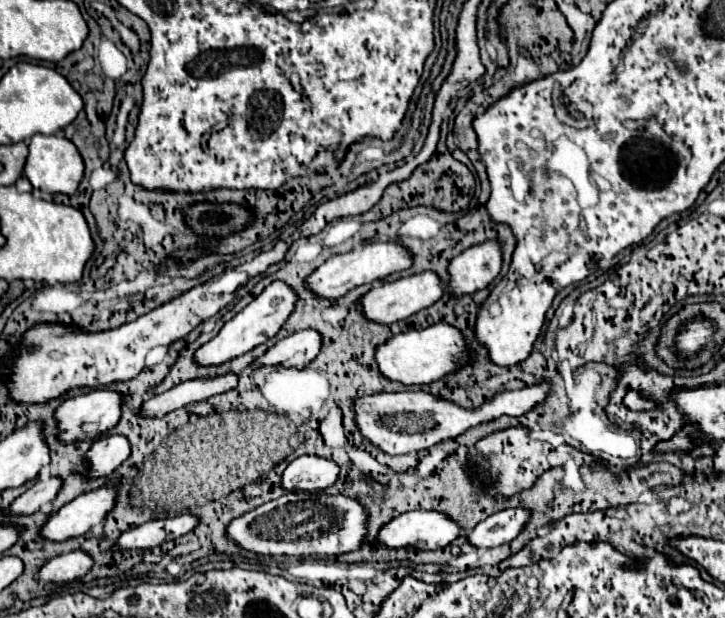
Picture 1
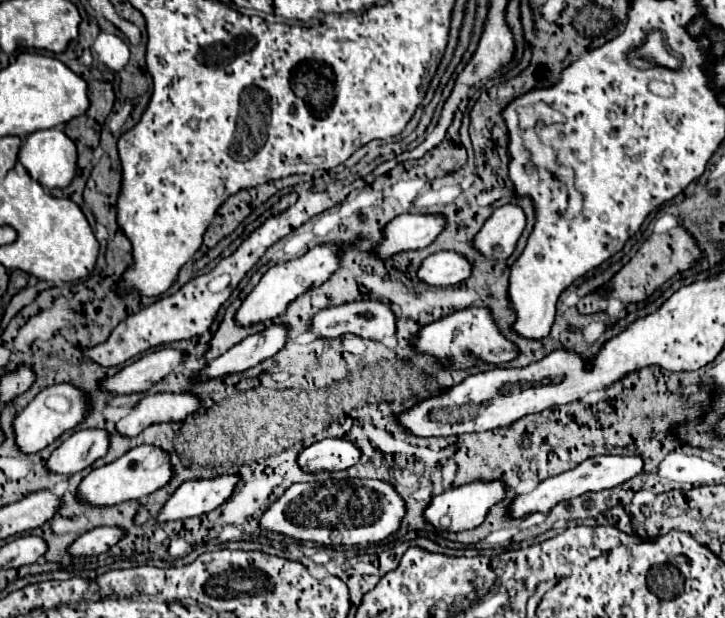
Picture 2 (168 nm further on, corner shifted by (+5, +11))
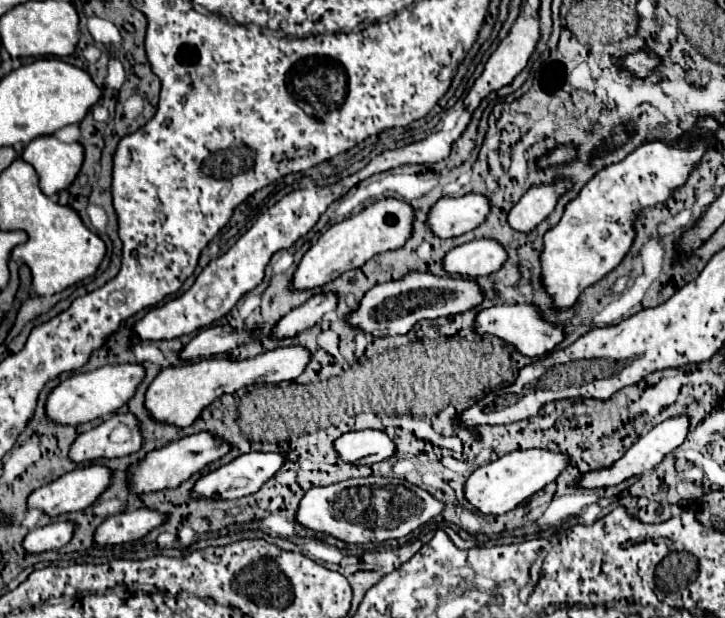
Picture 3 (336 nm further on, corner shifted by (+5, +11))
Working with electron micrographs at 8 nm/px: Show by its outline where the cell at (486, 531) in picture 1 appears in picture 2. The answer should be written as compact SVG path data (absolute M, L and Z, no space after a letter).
M593 456L587 458L585 462L581 462L577 468L567 470L559 476L547 478L543 480L533 492L529 494L521 494L513 500L511 504L511 516L513 518L521 518L533 512L549 512L555 504L563 502L563 500L571 500L575 496L581 496L585 492L599 492L599 490L607 490L607 488L615 488L623 482L627 482L629 478L637 476L643 472L643 458L641 456Z

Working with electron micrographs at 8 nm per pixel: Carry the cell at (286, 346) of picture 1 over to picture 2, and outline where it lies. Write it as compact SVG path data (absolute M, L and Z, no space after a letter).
M355 300L341 306L329 306L313 316L311 332L323 338L337 338L343 334L355 334L369 340L383 340L385 336L395 336L395 314L389 304L381 300Z

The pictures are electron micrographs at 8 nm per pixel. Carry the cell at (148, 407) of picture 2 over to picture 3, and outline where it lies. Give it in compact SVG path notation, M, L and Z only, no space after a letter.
M299 346L277 348L273 352L259 354L251 360L201 360L193 364L183 364L179 368L163 368L159 376L151 382L145 394L145 410L155 422L171 424L177 428L191 426L201 412L221 394L237 392L239 388L253 384L279 384L283 380L295 380L305 364L309 362L309 352Z

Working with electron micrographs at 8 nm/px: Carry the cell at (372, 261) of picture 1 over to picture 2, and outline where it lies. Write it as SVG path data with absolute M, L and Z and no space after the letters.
M403 214L391 220L385 228L385 240L377 254L389 258L393 254L429 246L447 226L445 214Z

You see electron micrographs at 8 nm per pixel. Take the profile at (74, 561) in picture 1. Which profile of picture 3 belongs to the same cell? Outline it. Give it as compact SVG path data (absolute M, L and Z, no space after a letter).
M141 508L135 512L123 512L107 518L97 530L93 540L101 546L105 544L125 544L143 538L149 530L157 528L165 516L157 510Z

